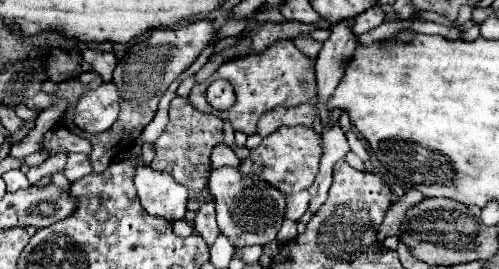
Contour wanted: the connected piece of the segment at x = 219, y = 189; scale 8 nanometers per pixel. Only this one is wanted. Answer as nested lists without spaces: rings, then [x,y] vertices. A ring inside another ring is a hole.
[[[220,167],[214,169],[208,181],[210,193],[214,195],[216,213],[218,213],[218,227],[230,239],[234,247],[246,245],[266,245],[276,239],[276,233],[284,221],[286,197],[264,181],[254,181],[250,177],[242,177],[238,169]]]

